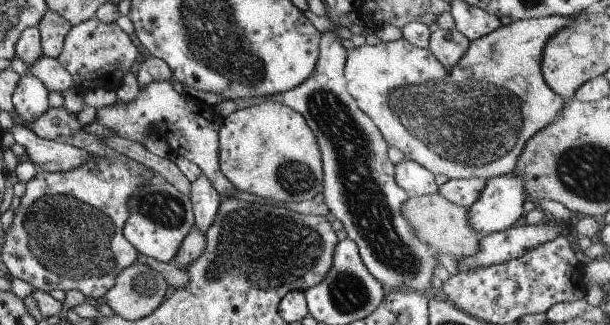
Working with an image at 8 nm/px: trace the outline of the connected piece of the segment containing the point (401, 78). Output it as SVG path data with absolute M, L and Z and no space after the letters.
M548 16L545 18L530 18L527 20L518 20L511 22L506 27L500 26L492 33L484 37L469 42L469 47L465 54L453 65L451 69L444 69L442 65L435 59L427 48L419 49L405 42L402 38L398 41L388 43L377 43L377 45L369 47L369 45L361 45L361 47L350 48L346 51L346 61L344 62L344 81L346 82L346 91L356 102L358 109L371 119L375 128L380 132L385 144L388 147L396 148L401 151L404 159L413 161L421 165L427 172L435 176L444 176L448 180L454 178L480 178L485 181L494 176L501 176L510 173L515 168L518 156L522 153L526 142L544 126L547 126L558 115L561 110L563 99L559 98L555 93L547 88L542 74L540 73L540 64L542 61L542 52L547 41L567 28L572 23L573 16Z

